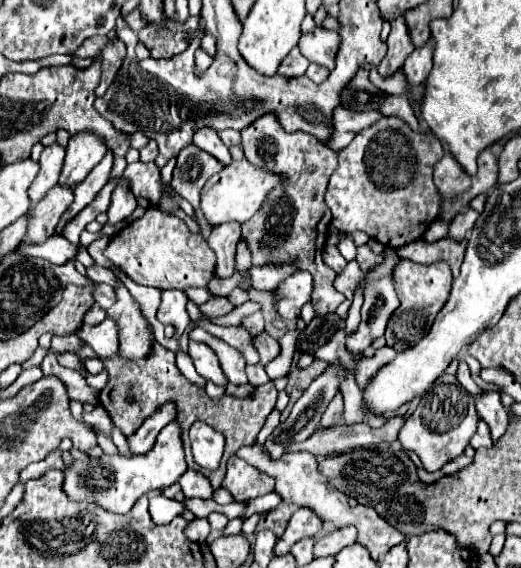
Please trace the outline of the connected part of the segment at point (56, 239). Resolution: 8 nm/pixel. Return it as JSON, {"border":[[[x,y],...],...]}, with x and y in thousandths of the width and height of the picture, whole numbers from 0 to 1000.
{"border":[[[100,412],[81,430],[50,430],[50,426],[42,426],[38,440],[50,444],[54,451],[81,451],[84,458],[92,458],[100,465],[123,465],[123,461],[142,454],[150,433],[142,433],[138,426],[131,426],[115,412]]]}

